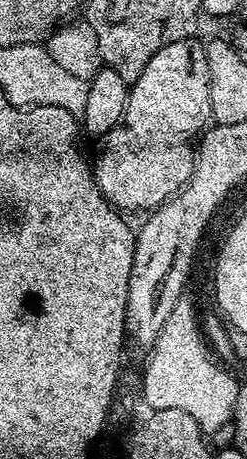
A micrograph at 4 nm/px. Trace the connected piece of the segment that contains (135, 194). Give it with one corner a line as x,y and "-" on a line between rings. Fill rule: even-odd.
194,37
171,41
171,45
163,45
163,49
147,61
143,73
139,73
130,86
129,100
120,123
104,136
105,148
98,153
97,164
94,162
91,167
93,180
99,185
106,201
122,213
152,212
172,199
193,176
195,140
206,130
212,116
206,44
199,40

